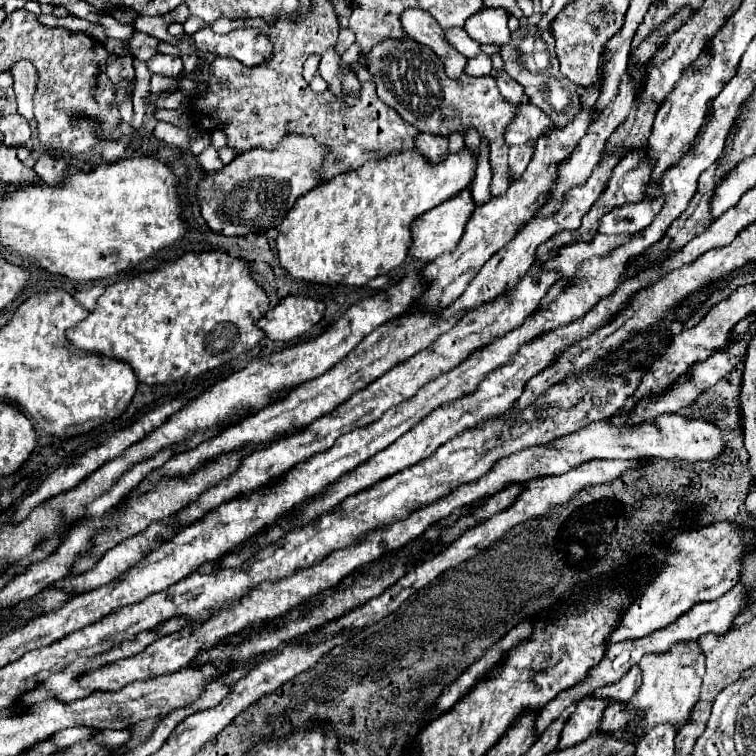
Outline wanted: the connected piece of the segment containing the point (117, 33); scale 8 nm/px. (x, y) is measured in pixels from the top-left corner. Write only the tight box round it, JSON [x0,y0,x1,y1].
[99,14,135,41]

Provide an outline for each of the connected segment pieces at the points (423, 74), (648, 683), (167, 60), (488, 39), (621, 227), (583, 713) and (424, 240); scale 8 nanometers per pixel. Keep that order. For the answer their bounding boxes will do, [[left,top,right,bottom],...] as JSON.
[[367,39,517,195],[617,643,705,743],[147,55,183,77],[463,9,511,45],[599,199,663,233],[557,697,609,749],[409,189,475,261]]

